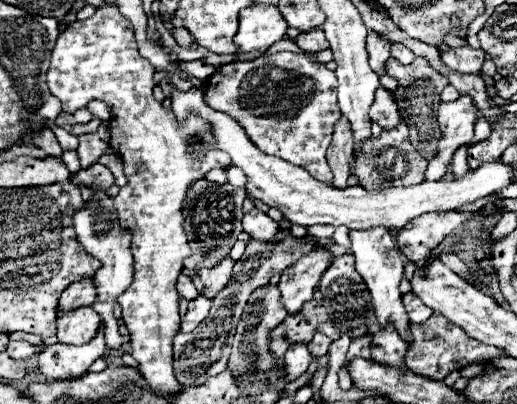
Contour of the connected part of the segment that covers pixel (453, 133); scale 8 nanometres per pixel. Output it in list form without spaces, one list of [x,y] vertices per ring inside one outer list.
[[[460,96],[456,102],[440,104],[437,120],[442,138],[438,142],[434,158],[428,162],[426,180],[442,180],[448,172],[454,152],[460,146],[472,142],[476,114],[478,108],[472,104],[470,96]]]

